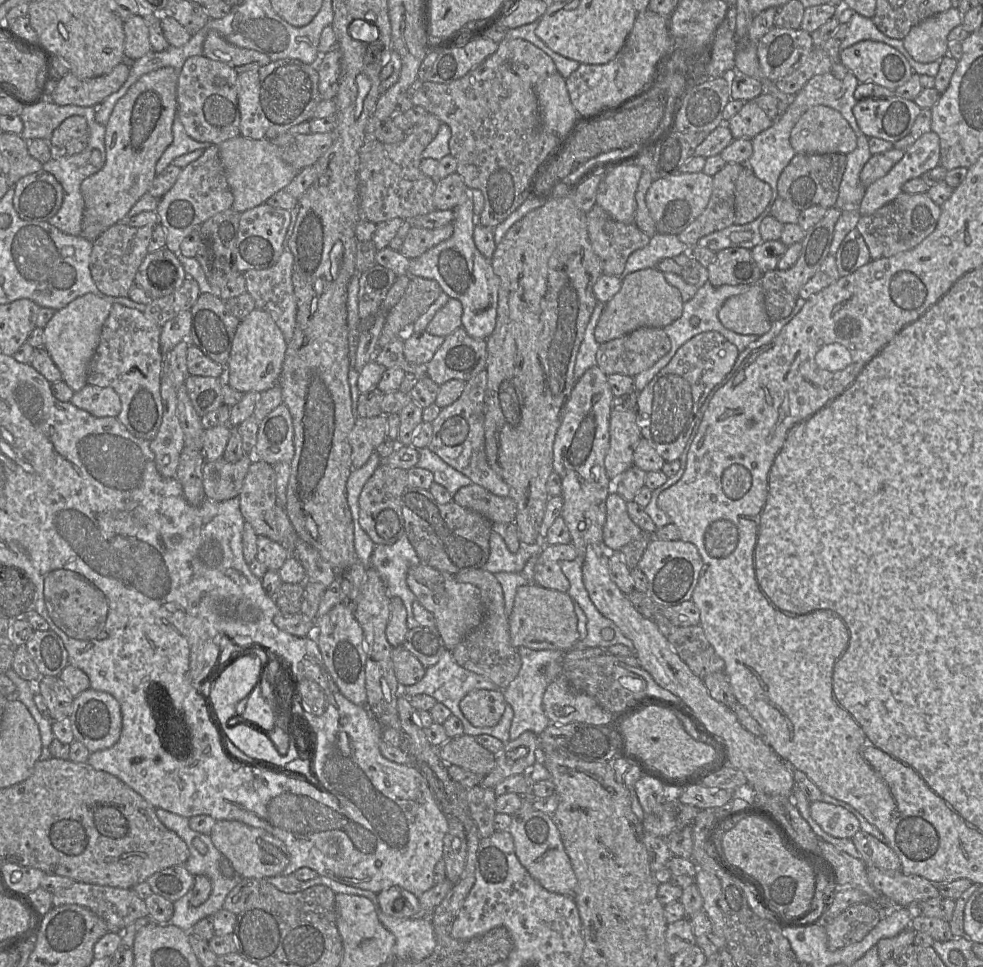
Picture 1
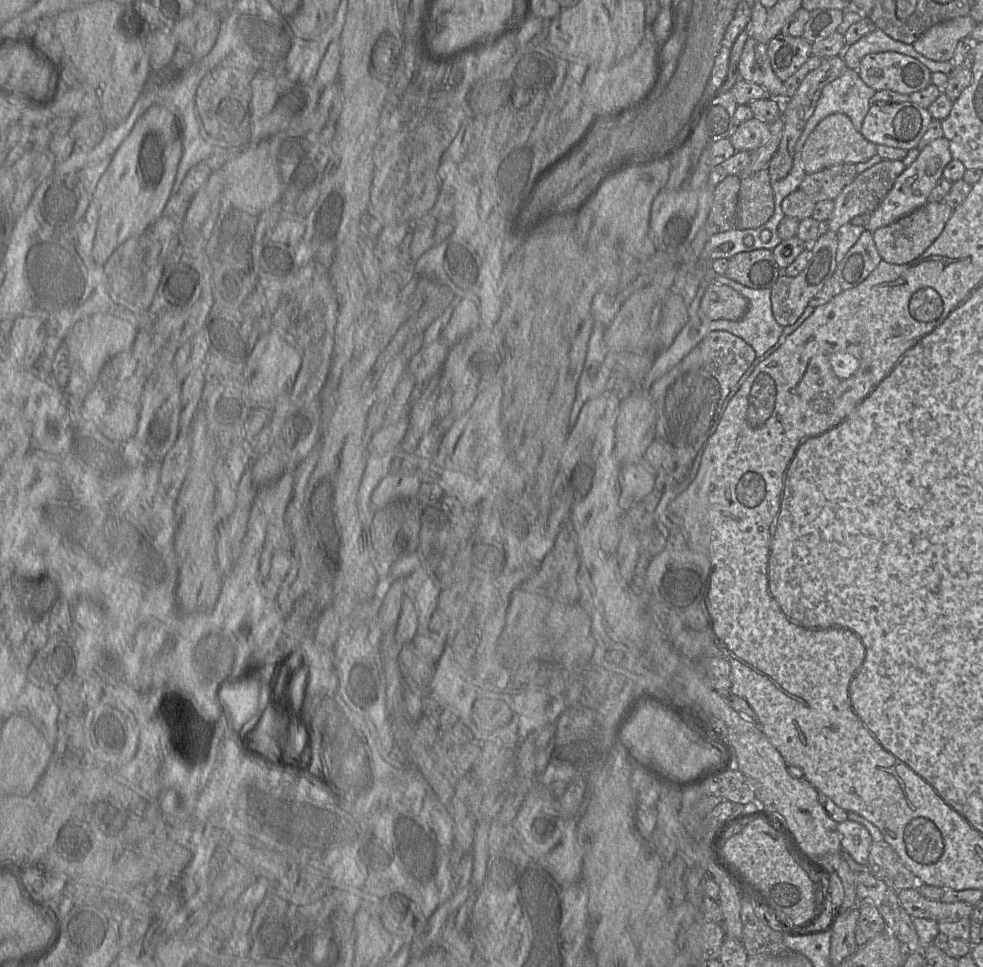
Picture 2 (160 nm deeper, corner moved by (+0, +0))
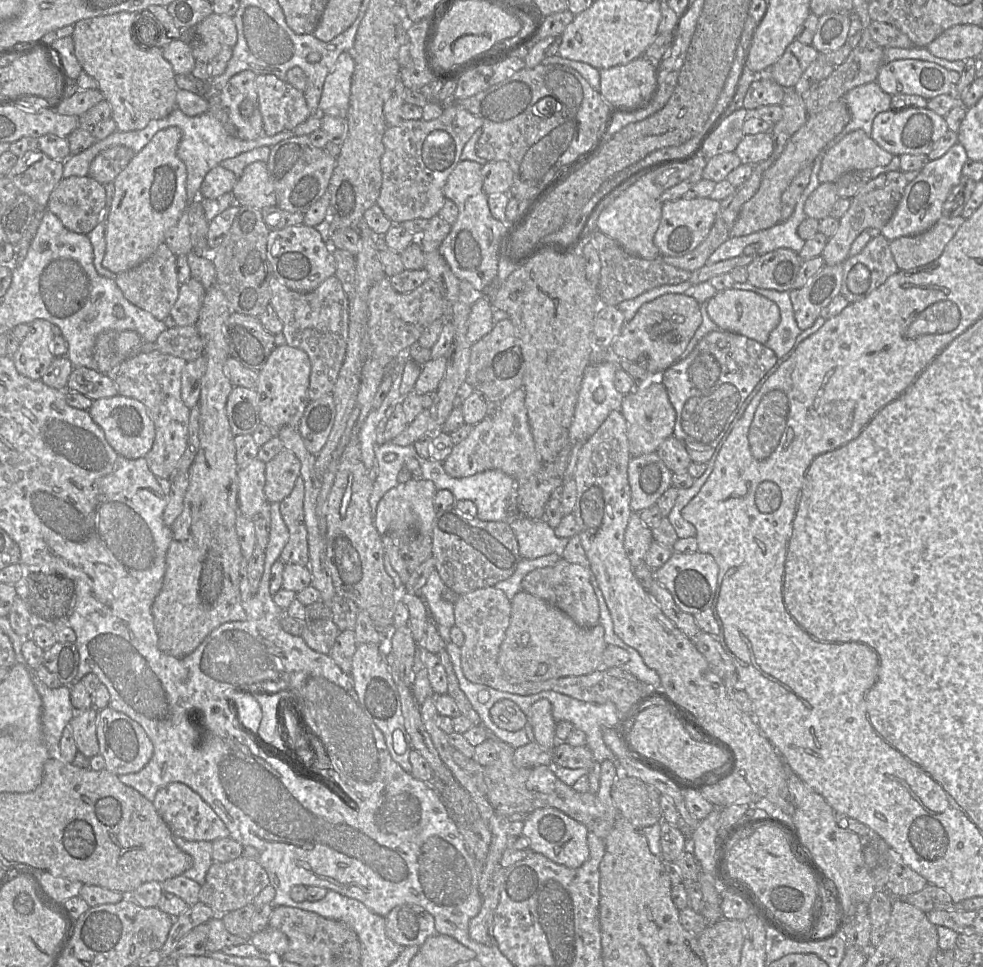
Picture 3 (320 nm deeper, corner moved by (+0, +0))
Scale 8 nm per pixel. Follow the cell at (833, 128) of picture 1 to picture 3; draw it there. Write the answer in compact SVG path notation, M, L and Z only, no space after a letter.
M861 130L838 136L824 152L818 173L820 183L835 182L843 174L888 165L893 155Z

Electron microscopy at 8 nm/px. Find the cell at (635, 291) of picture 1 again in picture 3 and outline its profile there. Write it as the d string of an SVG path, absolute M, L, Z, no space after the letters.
M667 293L641 305L610 347L612 358L637 362L654 377L679 361L702 322L700 303L687 295Z

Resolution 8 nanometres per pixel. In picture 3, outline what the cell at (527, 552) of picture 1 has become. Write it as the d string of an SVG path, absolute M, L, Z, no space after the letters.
M524 516L512 517L507 522L517 542L521 558L536 559L562 553L570 538L559 538L554 529L543 520L532 520Z

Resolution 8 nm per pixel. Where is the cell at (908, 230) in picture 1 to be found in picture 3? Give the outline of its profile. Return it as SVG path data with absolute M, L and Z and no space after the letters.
M942 216L928 230L890 241L890 250L900 270L910 270L939 258L959 228L965 222L961 216Z

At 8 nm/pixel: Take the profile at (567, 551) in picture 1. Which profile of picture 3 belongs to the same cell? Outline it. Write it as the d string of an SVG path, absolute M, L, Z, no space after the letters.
M560 559L554 566L536 569L522 580L522 590L543 599L572 618L580 627L592 628L599 624L600 609L590 582L591 572L579 564Z

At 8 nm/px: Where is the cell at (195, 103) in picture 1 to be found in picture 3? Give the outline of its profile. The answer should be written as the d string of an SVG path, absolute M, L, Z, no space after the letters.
M250 70L241 71L230 78L219 93L219 102L235 126L237 138L243 141L265 136L255 85L256 76Z

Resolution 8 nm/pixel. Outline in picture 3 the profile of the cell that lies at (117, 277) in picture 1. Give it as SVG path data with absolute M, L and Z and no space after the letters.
M162 243L147 260L132 269L116 274L114 281L129 302L163 321L170 313L179 294L176 258L177 256L171 252L166 243Z

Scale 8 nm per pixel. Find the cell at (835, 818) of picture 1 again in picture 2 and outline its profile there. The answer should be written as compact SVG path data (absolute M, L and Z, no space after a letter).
M847 819L838 823L842 850L855 862L866 866L873 839L869 831L860 823Z

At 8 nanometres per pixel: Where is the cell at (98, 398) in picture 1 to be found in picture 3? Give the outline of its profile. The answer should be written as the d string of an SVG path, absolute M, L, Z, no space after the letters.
M121 395L101 398L94 400L88 411L93 421L104 431L110 446L121 456L138 459L150 451L155 438L155 427L148 409L139 400Z

